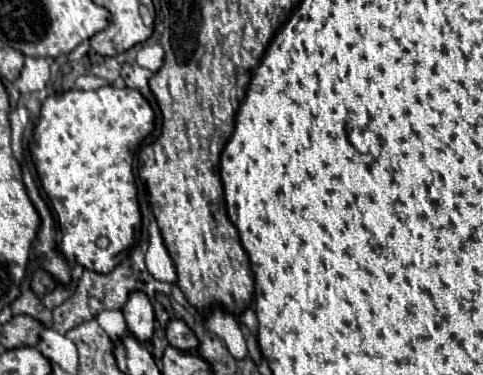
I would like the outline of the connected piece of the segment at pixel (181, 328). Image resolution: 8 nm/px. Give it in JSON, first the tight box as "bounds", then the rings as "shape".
{"bounds":[167,319,199,351],"shape":[[[173,319],[167,325],[167,339],[173,347],[181,349],[181,351],[195,351],[199,347],[199,339],[197,335],[187,327],[185,321],[181,319]]]}

